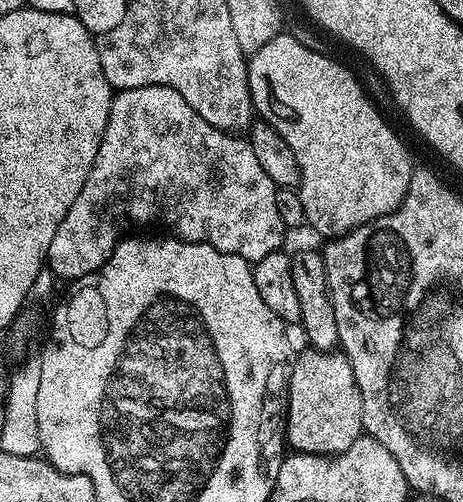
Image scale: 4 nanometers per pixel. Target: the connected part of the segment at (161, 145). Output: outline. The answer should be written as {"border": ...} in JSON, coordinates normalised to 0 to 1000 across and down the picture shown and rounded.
{"border":[[[324,169],[322,173],[300,173],[298,177],[251,181],[242,193],[238,233],[233,235],[233,247],[225,259],[225,271],[216,283],[216,295],[207,307],[203,329],[177,369],[177,384],[168,384],[160,408],[151,408],[134,448],[125,448],[125,464],[117,464],[117,480],[108,480],[99,524],[114,550],[130,554],[132,548],[138,556],[179,560],[192,548],[205,548],[233,522],[233,514],[242,510],[251,492],[283,462],[276,460],[283,452],[354,450],[365,452],[371,458],[365,462],[382,476],[400,476],[406,484],[451,484],[462,496],[471,496],[479,504],[512,508],[551,528],[557,520],[566,520],[566,512],[603,500],[616,490],[611,484],[618,454],[600,420],[598,378],[596,365],[583,361],[583,351],[575,347],[575,337],[566,337],[566,327],[557,323],[553,295],[544,291],[542,283],[533,275],[512,273],[508,267],[454,249],[454,241],[441,241],[402,205],[402,193],[393,193],[393,185],[384,185],[371,173],[352,173],[350,169]]]}

